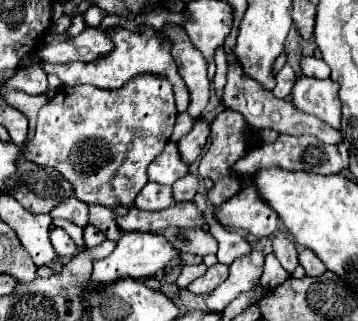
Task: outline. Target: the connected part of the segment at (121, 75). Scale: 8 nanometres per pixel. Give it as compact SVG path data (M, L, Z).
M115 27L115 31L119 31L119 35L115 35L115 55L107 55L107 59L99 59L99 63L65 63L65 65L41 65L45 69L45 73L53 73L61 79L61 83L65 85L97 85L103 89L115 89L115 87L123 87L123 83L127 83L127 79L145 73L145 71L159 71L161 75L167 75L167 79L171 79L171 85L175 87L175 101L177 101L177 111L183 113L189 107L189 93L187 87L183 83L183 79L179 77L177 65L171 59L171 41L161 33L155 31L151 27L143 27L143 33L129 33L121 27Z

